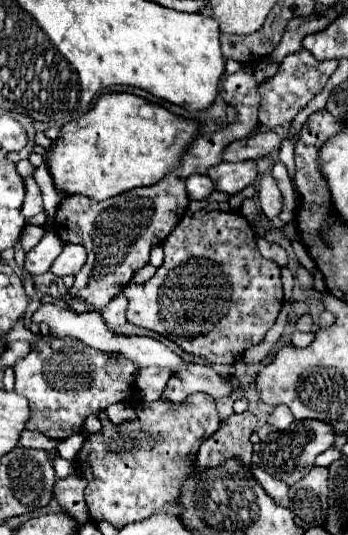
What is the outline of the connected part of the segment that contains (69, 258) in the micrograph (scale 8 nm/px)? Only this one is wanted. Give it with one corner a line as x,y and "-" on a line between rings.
65,244
59,258
53,262
51,272
55,276
67,276
67,274
75,276
85,264
85,258
87,258
87,252
81,244

